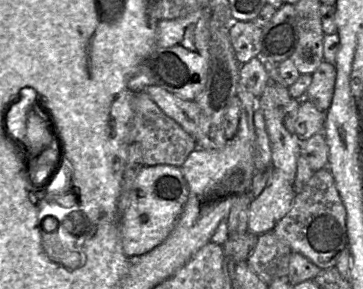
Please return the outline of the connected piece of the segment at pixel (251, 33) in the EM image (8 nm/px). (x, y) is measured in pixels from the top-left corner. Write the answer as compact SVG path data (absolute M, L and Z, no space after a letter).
M253 21L232 22L229 36L240 65L246 64L254 57L260 56L262 29Z

